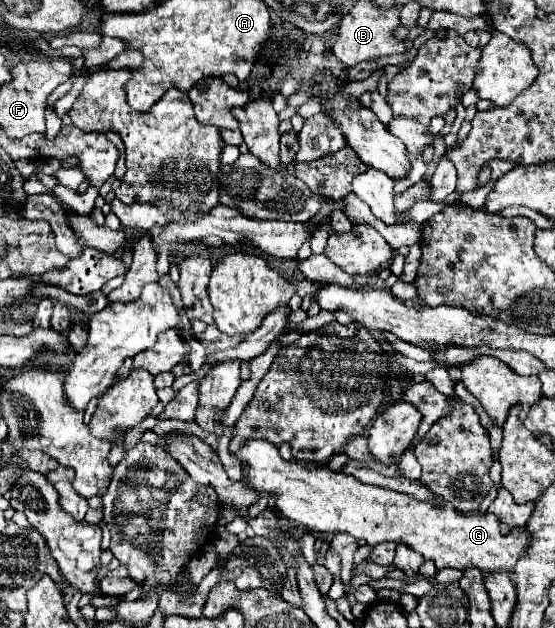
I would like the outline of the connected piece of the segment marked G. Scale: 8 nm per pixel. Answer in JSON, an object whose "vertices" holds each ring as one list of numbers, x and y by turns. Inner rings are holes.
{"vertices":[[250,439,236,457,242,463,248,463,248,469,244,469,244,481,260,493,274,495,276,509,284,517,310,531,348,533,354,539,364,539,368,545,400,541,424,559,432,559,438,569,462,569,474,565,480,571,512,571,518,557,530,543,526,527,512,529,508,535,502,535,500,521,492,513,462,515,448,501,420,501,400,491,360,483,358,479,352,479,352,475,340,475,316,463,284,461,278,447,268,441]]}

